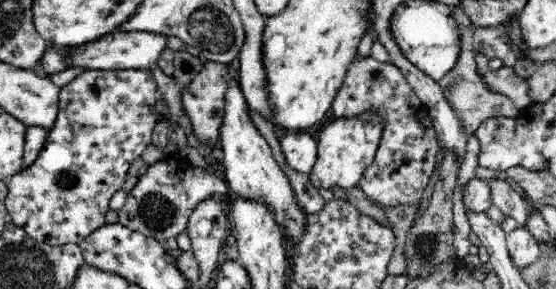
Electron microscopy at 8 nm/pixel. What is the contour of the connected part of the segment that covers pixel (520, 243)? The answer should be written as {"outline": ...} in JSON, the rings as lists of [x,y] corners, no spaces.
{"outline":[[[526,226],[507,233],[506,246],[513,265],[520,270],[532,266],[540,256],[540,244]]]}

